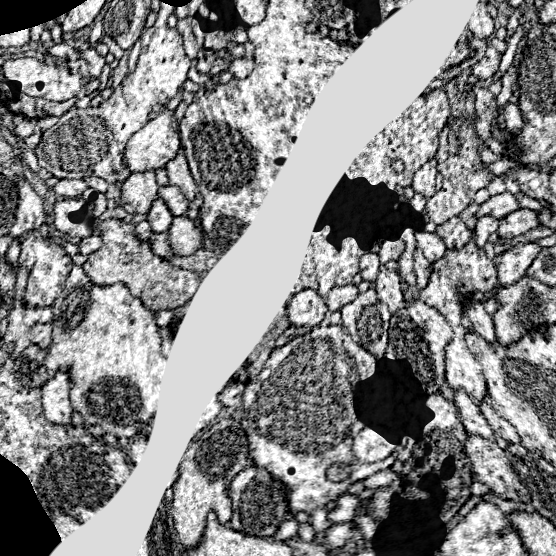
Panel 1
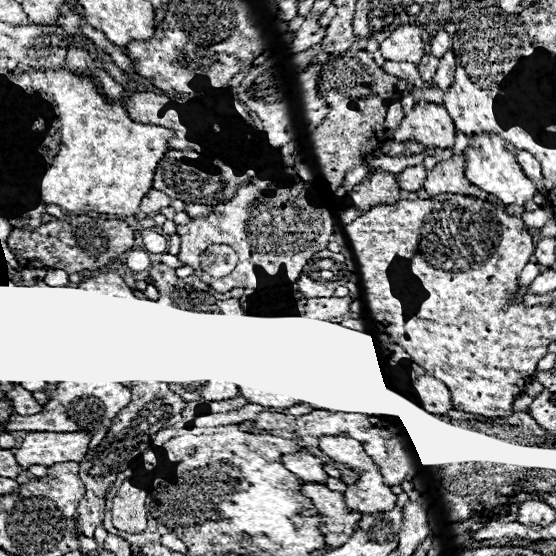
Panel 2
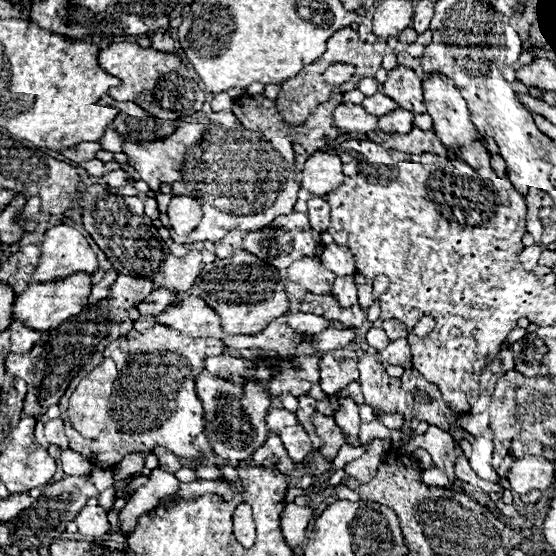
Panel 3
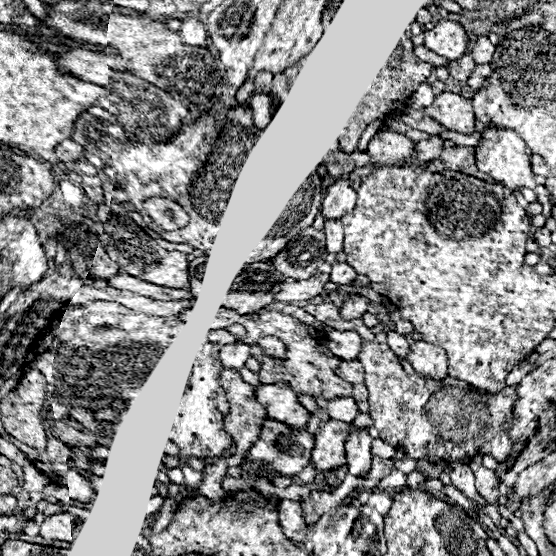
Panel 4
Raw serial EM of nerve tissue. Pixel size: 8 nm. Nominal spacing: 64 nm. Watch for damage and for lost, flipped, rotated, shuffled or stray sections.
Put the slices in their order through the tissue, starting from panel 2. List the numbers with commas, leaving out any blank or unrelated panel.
2, 4, 1, 3

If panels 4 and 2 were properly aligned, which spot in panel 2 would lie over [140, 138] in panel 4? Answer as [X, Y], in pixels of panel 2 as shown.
[203, 202]

